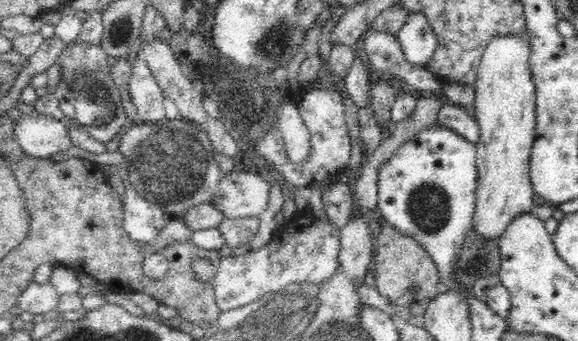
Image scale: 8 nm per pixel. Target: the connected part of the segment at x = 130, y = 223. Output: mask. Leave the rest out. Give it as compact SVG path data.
M186 119L159 121L130 121L129 129L120 134L119 148L123 162L116 166L125 187L122 199L123 227L128 236L138 244L154 241L157 234L170 220L180 220L186 209L210 202L214 196L213 184L221 180L223 174L214 160L213 146L207 132L196 121Z

